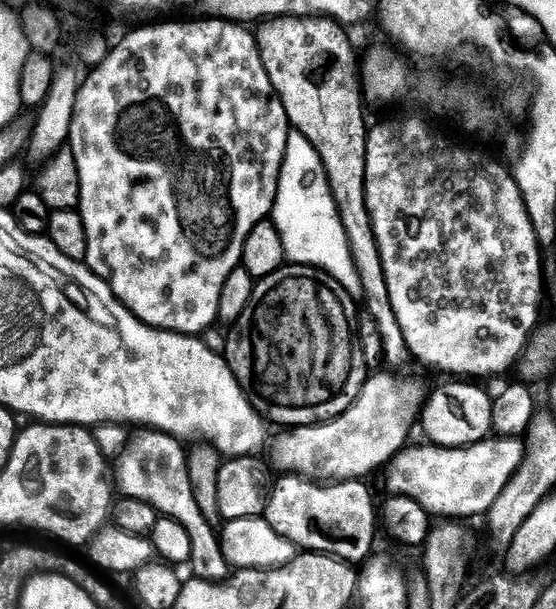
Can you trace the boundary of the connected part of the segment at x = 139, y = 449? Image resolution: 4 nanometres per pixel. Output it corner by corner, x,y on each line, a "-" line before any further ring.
142,429
138,436
127,445
118,459
118,483
122,486
121,494
127,499
139,499
158,510
159,516
174,519
188,533
192,541
190,563
193,574
199,579
221,580
231,574
232,568
227,563
219,532
215,524
209,523
196,505
192,481
188,481
187,448
181,447
179,440
165,431

